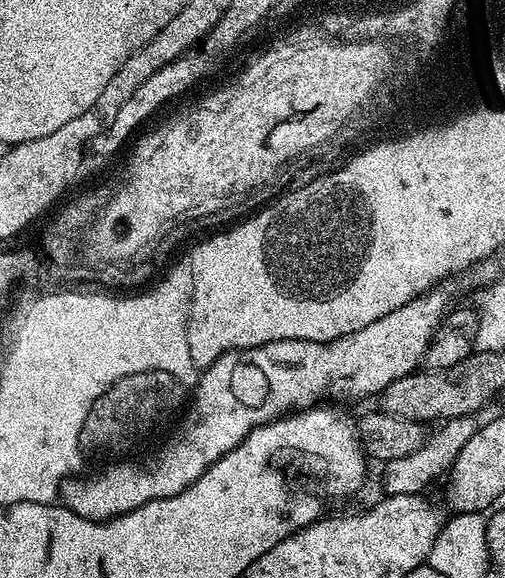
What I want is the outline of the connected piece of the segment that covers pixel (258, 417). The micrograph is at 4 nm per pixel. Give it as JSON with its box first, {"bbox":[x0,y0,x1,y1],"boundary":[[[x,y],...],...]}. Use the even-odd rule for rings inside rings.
{"bbox":[59,288,450,522],"boundary":[[[433,288],[427,290],[424,294],[418,295],[414,300],[410,300],[404,304],[402,308],[394,308],[394,312],[382,316],[382,320],[374,320],[374,324],[366,324],[366,328],[358,328],[358,332],[350,332],[346,336],[335,338],[329,342],[315,342],[314,340],[274,340],[270,344],[262,344],[261,346],[255,346],[249,350],[228,350],[222,356],[218,356],[209,366],[203,367],[196,384],[196,389],[191,391],[190,401],[186,406],[188,415],[185,416],[184,423],[173,432],[172,439],[170,439],[157,454],[152,454],[149,458],[142,459],[140,463],[134,463],[133,466],[112,466],[109,468],[108,474],[106,471],[100,470],[97,474],[90,475],[89,478],[80,478],[84,476],[69,476],[60,483],[59,501],[67,510],[77,514],[79,518],[85,518],[91,522],[107,522],[108,519],[117,518],[126,512],[134,512],[134,508],[142,508],[142,504],[150,504],[154,500],[178,496],[178,492],[182,492],[190,484],[194,484],[194,480],[198,480],[198,476],[202,476],[206,473],[217,460],[229,454],[238,444],[242,444],[244,437],[246,437],[255,426],[264,426],[267,422],[274,421],[275,418],[284,417],[289,411],[307,410],[309,406],[323,403],[325,399],[368,398],[371,394],[372,397],[378,396],[386,387],[390,384],[394,384],[394,380],[402,380],[402,376],[413,373],[413,371],[417,369],[417,366],[423,361],[426,348],[432,342],[432,337],[438,328],[438,324],[443,320],[449,309],[450,303],[448,303],[447,296],[440,291],[440,288]]]}

